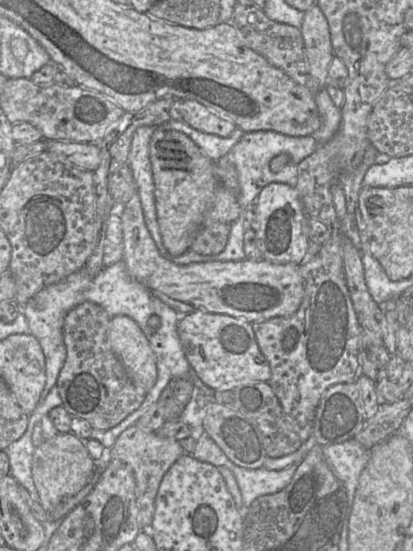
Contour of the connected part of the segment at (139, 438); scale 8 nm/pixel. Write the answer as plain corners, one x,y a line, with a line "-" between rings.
135,424
125,429
109,450
109,461
121,461
132,469
136,486
140,531
150,530
154,515
155,499
160,483
169,468
182,454
184,454
184,451
178,441
159,437
157,433
145,432

